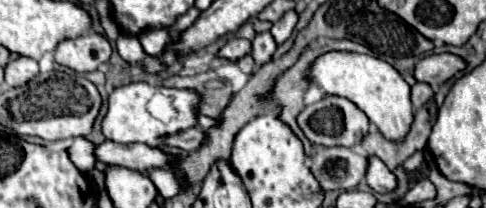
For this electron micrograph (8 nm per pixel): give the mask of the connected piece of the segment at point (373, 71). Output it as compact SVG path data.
M326 52L320 58L316 58L310 78L312 84L322 86L328 94L338 94L352 100L370 118L370 122L378 126L384 138L392 142L402 142L402 138L406 138L406 134L410 132L410 126L414 122L410 84L388 62L366 54Z

